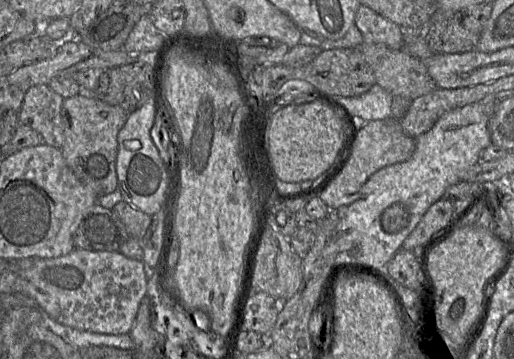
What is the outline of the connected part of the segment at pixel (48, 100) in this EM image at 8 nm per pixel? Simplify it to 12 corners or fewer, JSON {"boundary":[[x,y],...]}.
{"boundary":[[48,84],[30,87],[19,123],[62,148],[64,98]]}

